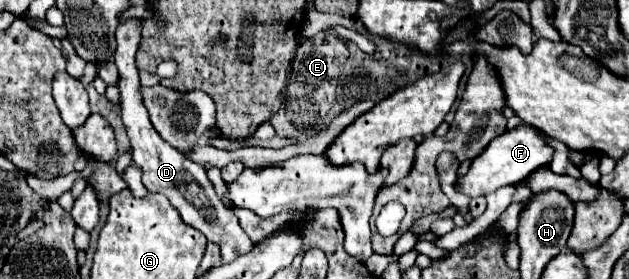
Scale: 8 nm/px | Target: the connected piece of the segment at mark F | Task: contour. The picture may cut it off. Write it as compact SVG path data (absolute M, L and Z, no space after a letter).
M519 123L515 129L507 129L489 143L489 147L473 161L469 173L465 177L459 177L457 189L471 197L489 195L499 187L515 185L527 179L533 171L541 167L549 167L551 161L553 161L553 147L547 143L545 135L527 123Z

